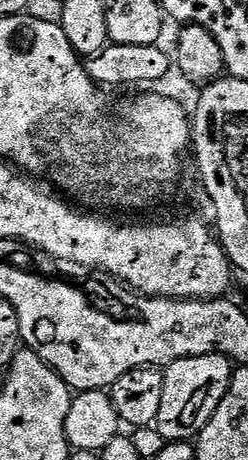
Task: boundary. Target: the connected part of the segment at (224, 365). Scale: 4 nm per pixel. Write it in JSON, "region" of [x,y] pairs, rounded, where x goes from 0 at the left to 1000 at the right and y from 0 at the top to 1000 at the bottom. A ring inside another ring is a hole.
{"region":[[[839,770],[718,780],[665,798],[661,861],[645,861],[645,896],[629,930],[669,961],[766,961],[794,954],[815,933],[855,913],[887,870],[927,841],[935,820],[931,780],[899,770]]]}

